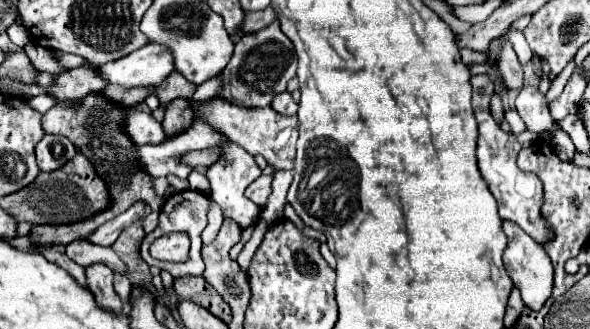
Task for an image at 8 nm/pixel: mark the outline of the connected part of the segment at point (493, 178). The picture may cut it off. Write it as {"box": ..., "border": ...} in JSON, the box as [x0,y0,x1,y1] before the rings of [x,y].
{"box":[471,74,553,244],"border":[[[479,74],[471,78],[473,84],[473,108],[475,108],[475,118],[479,122],[479,142],[477,142],[477,160],[479,160],[479,170],[489,184],[491,194],[495,196],[499,204],[499,216],[503,220],[515,222],[521,226],[537,244],[545,244],[553,238],[553,230],[541,216],[541,206],[543,206],[543,186],[541,180],[535,174],[523,172],[517,168],[517,156],[525,146],[531,146],[537,136],[533,132],[525,132],[523,136],[511,136],[503,132],[495,120],[489,114],[489,102],[491,96],[495,94],[495,84],[491,82],[489,76]]]}

